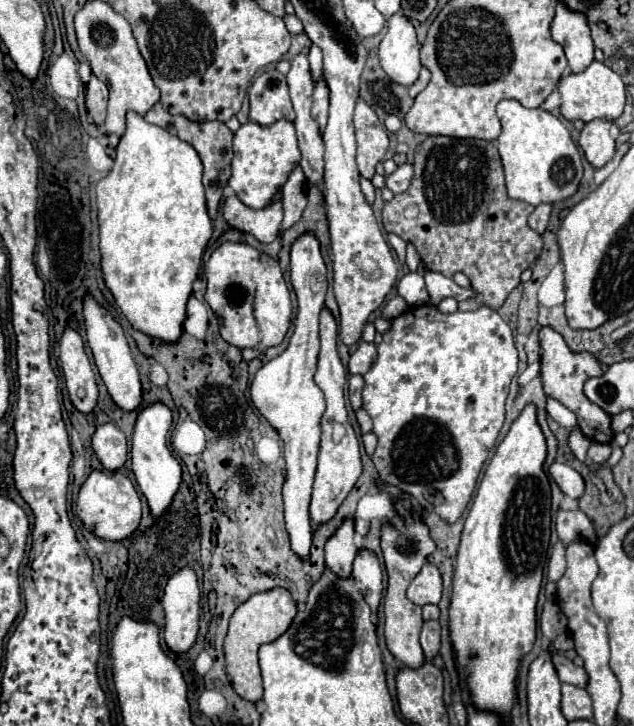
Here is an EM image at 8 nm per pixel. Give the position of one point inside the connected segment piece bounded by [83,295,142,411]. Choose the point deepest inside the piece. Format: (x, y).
(105, 336)

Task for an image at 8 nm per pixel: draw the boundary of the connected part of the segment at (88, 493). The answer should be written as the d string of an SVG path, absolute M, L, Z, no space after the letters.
M94 469L80 487L76 515L94 535L108 541L122 541L138 529L142 517L142 503L136 487L128 477L114 477L108 471Z

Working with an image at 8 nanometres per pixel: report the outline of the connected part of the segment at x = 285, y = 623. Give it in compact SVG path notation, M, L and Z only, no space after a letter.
M282 587L254 593L248 601L244 601L234 615L230 617L230 627L228 635L224 641L224 651L226 651L226 673L232 681L234 691L246 699L256 703L262 697L262 677L260 677L260 667L258 667L258 647L270 641L276 641L292 623L296 615L296 603L290 597L290 593Z

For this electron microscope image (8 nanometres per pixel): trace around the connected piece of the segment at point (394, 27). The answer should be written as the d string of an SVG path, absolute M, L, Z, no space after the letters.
M394 13L380 45L378 59L386 75L400 85L412 85L422 69L414 25L402 13Z

